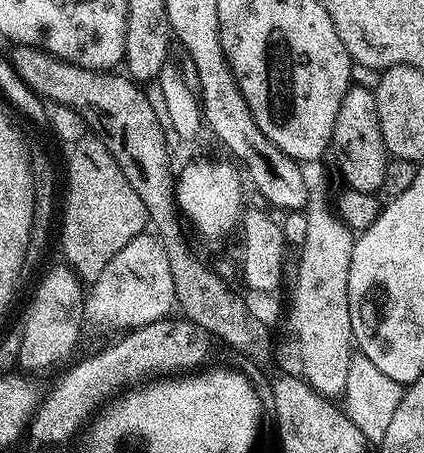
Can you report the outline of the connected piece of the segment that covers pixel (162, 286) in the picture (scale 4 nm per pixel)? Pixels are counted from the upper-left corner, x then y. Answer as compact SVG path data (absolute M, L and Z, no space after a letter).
M145 232L134 236L134 240L130 240L130 244L126 244L110 264L106 264L102 276L91 283L84 313L89 323L118 326L127 332L169 317L176 305L174 279L170 276L170 260L166 260L164 245L155 233Z

